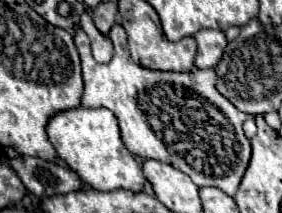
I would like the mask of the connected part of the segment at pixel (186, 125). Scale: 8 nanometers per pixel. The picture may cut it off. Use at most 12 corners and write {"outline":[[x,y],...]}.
{"outline":[[75,30],[81,104],[119,120],[131,154],[235,196],[251,156],[215,70],[99,64]]}

